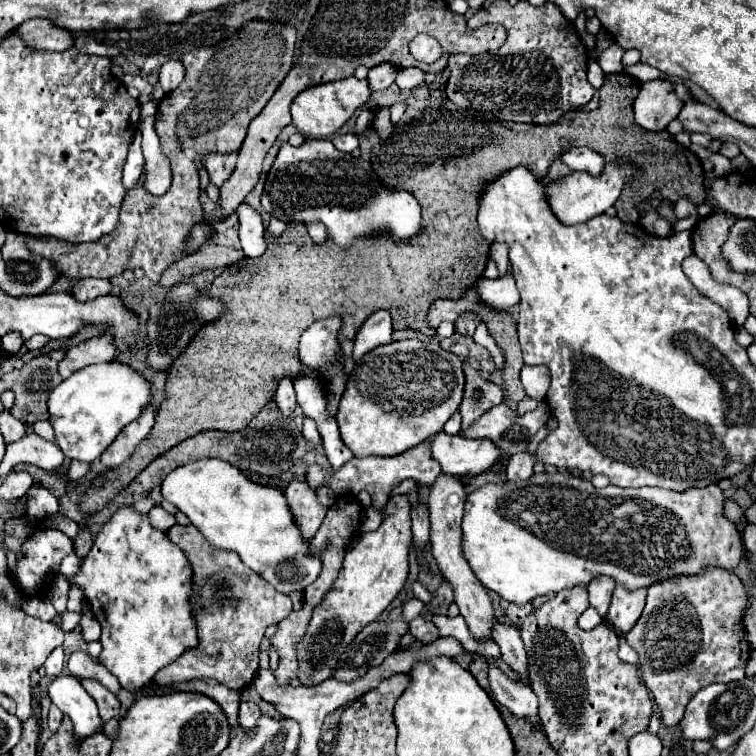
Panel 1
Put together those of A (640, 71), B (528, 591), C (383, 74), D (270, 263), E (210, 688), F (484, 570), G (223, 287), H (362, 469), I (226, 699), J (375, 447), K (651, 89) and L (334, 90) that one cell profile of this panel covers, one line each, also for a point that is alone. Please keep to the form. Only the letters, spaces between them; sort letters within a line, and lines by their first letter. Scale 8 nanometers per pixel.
A
B F
C
D G
E I
H
J
K
L

